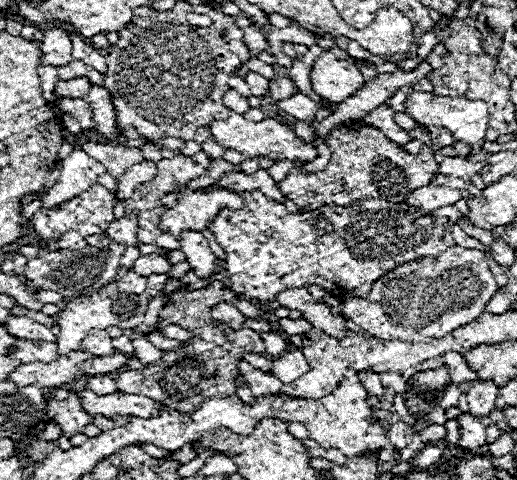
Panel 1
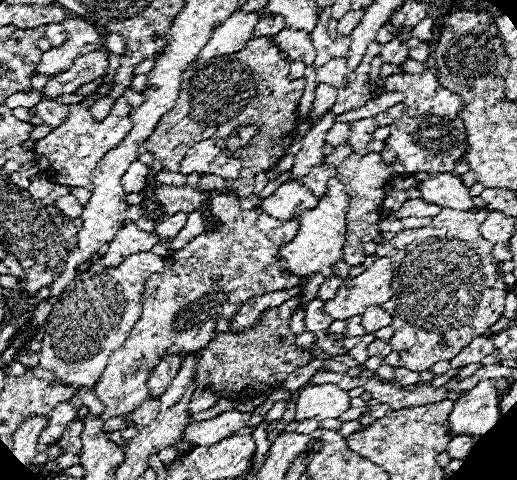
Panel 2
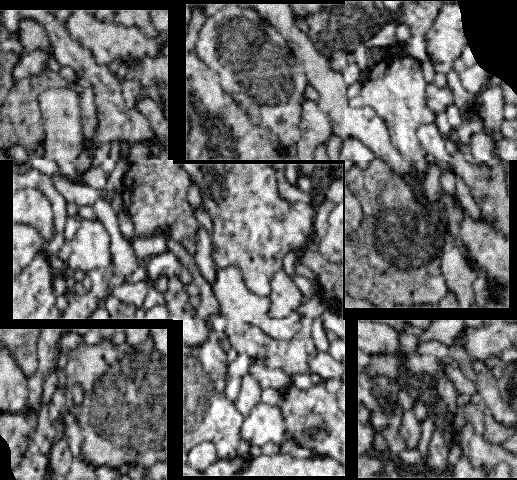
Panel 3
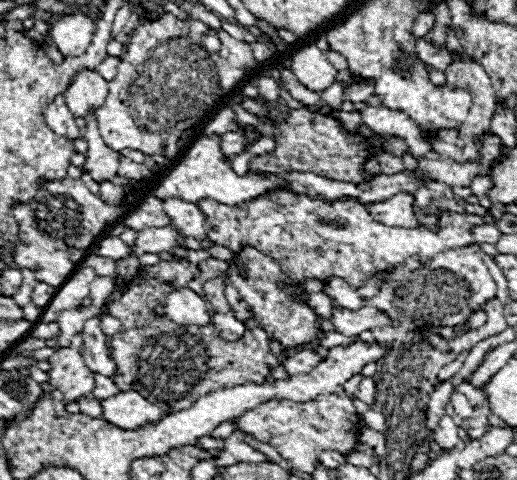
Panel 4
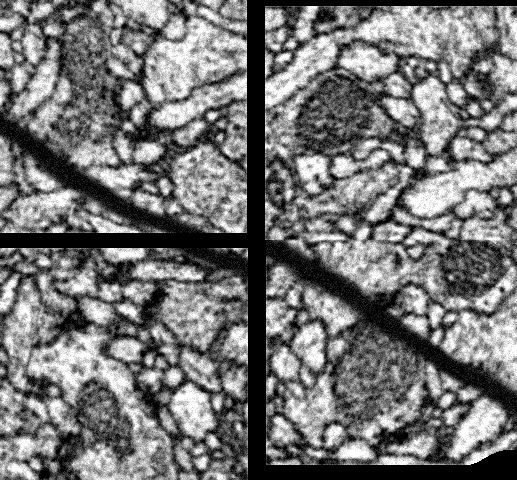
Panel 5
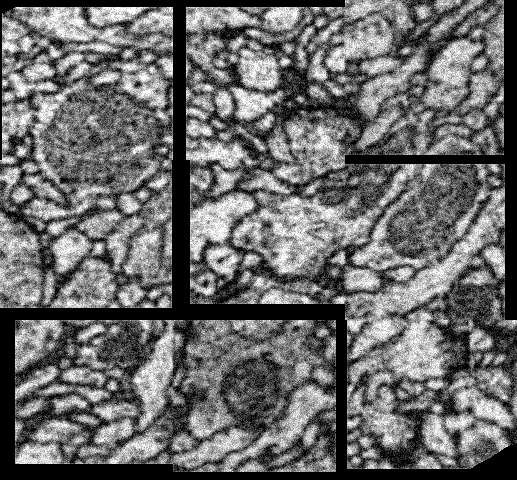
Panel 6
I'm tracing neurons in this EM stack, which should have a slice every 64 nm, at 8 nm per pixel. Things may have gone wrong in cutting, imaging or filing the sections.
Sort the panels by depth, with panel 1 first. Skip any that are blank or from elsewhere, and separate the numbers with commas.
1, 6, 3, 2, 4, 5

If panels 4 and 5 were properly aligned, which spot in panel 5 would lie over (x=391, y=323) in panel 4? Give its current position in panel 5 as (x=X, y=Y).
(x=94, y=169)

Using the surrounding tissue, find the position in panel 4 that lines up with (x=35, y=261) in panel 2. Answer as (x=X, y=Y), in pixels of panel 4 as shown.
(x=426, y=373)

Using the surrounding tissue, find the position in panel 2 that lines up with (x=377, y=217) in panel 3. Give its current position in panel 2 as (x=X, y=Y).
(x=205, y=124)

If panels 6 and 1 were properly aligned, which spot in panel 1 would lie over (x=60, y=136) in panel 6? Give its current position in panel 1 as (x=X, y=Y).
(x=140, y=45)

